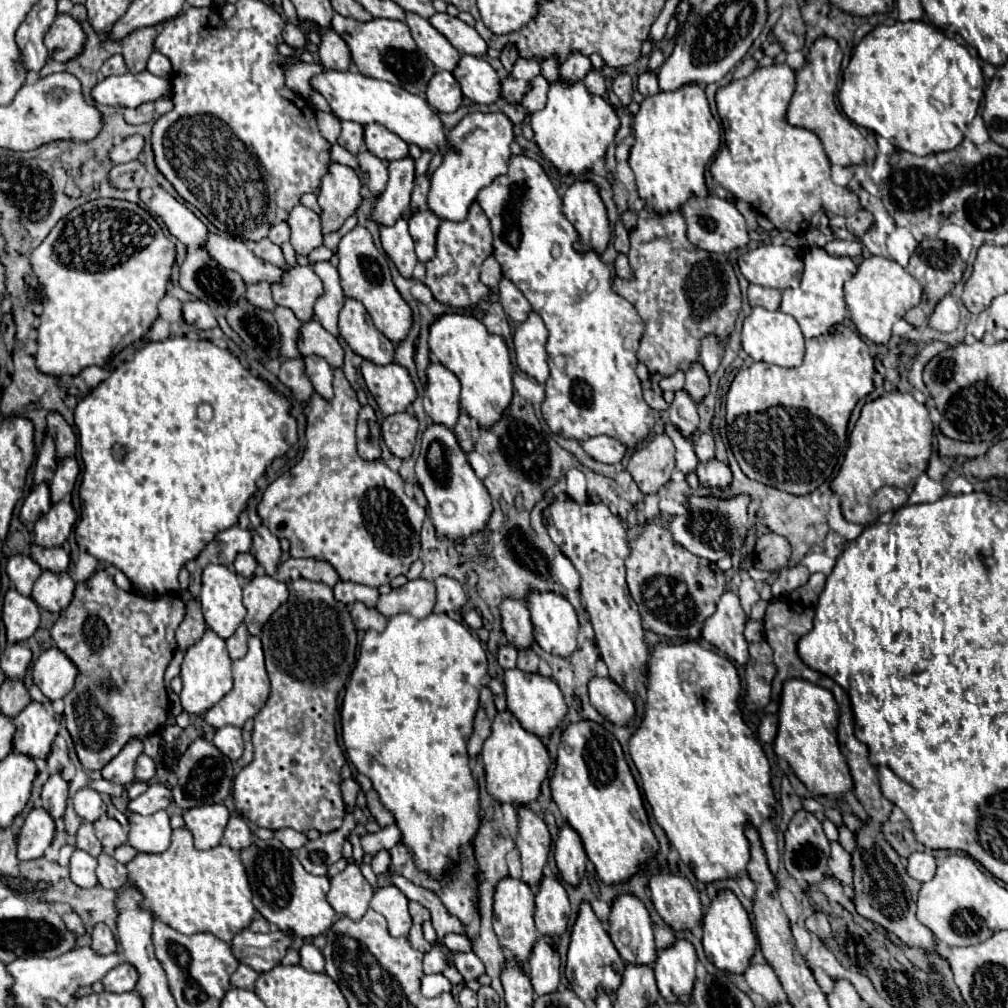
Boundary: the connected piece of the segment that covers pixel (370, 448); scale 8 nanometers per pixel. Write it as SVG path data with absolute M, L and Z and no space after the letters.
M370 405L360 409L356 439L358 439L358 455L364 461L378 461L380 459L380 445L378 445L380 425L376 423L376 415Z

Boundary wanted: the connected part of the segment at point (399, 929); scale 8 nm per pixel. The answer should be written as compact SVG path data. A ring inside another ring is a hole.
M396 885L382 887L374 893L370 907L388 921L388 933L392 937L408 935L412 919L408 915L408 899Z

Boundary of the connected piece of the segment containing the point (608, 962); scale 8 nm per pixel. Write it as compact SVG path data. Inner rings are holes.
M582 901L576 923L570 933L570 947L566 961L566 979L570 981L570 987L576 991L576 995L580 995L580 999L594 999L596 987L604 987L608 993L616 991L616 987L620 985L622 971L624 971L624 961L618 955L608 933L604 931L604 923L596 917L590 903Z

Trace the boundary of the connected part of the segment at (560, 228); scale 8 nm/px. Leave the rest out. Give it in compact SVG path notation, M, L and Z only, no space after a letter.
M512 155L508 175L500 175L492 185L484 187L476 199L486 213L494 235L494 259L502 267L502 275L510 279L528 299L546 329L546 353L550 377L546 381L546 399L542 401L542 417L552 433L586 441L596 435L610 435L626 447L640 445L654 427L654 413L642 399L642 387L634 373L638 361L638 341L644 323L632 303L612 291L608 265L594 249L578 251L574 245L580 239L574 225L562 213L562 199L554 189L542 165L526 155Z

